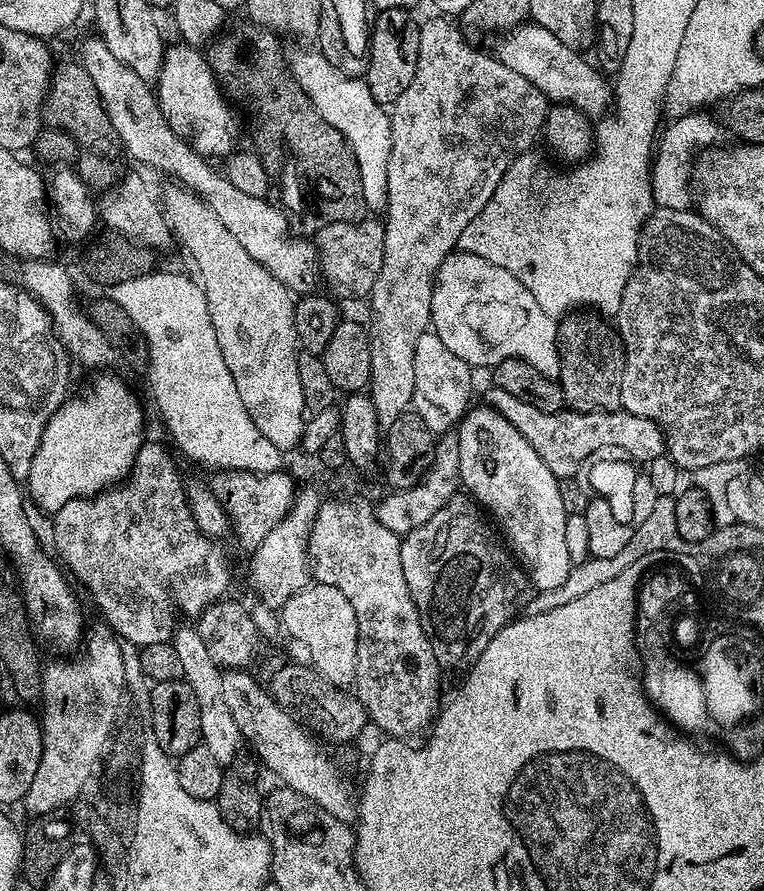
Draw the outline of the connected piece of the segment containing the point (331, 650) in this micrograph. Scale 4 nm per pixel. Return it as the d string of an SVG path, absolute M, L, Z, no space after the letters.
M309 583L282 609L282 628L308 651L307 659L334 687L347 689L356 679L356 651L358 650L358 618L354 606L342 598L334 586Z

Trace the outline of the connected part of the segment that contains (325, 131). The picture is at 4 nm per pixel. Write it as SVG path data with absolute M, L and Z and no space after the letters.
M245 23L236 24L232 29L229 27L207 49L206 59L229 101L237 105L245 104L248 108L256 108L255 147L265 148L268 152L281 152L282 155L288 156L289 164L284 164L280 168L280 180L284 183L285 194L288 195L282 201L283 207L290 212L292 208L293 217L301 215L299 231L304 234L315 234L319 228L325 228L328 224L359 221L365 215L366 209L362 194L362 178L358 174L358 162L354 158L352 148L346 142L346 138L342 138L342 134L338 134L338 130L334 130L334 126L330 126L330 122L326 122L326 118L318 114L310 98L306 98L302 86L298 86L298 82L292 77L286 52L284 56L284 50L280 46L281 37L260 24Z

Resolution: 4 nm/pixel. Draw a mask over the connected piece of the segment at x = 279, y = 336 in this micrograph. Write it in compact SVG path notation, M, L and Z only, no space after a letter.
M172 186L162 196L164 216L168 226L173 230L175 239L186 248L196 262L201 288L206 294L207 306L210 309L210 320L214 323L218 346L226 368L238 389L242 406L254 422L254 426L264 437L270 439L281 452L293 450L304 436L306 409L302 398L302 384L299 381L297 356L299 344L294 330L295 299L291 291L264 266L255 262L250 254L239 244L238 238L218 219L218 214L200 197L182 186Z

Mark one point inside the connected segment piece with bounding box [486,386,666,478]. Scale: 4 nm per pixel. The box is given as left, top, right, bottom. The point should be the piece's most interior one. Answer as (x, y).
(562, 439)

